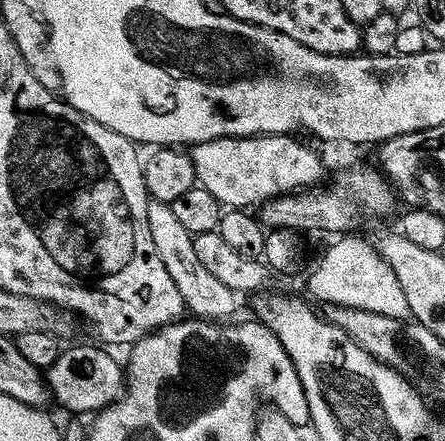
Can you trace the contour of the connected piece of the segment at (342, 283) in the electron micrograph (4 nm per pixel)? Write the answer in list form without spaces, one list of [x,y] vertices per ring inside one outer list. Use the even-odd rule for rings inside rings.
[[[345,234],[334,240],[337,241],[322,254],[317,269],[309,276],[309,292],[314,296],[312,299],[322,300],[325,306],[358,308],[387,318],[406,319],[410,315],[407,294],[403,294],[403,286],[399,286],[395,270],[391,270],[376,247],[360,240],[357,234]]]

